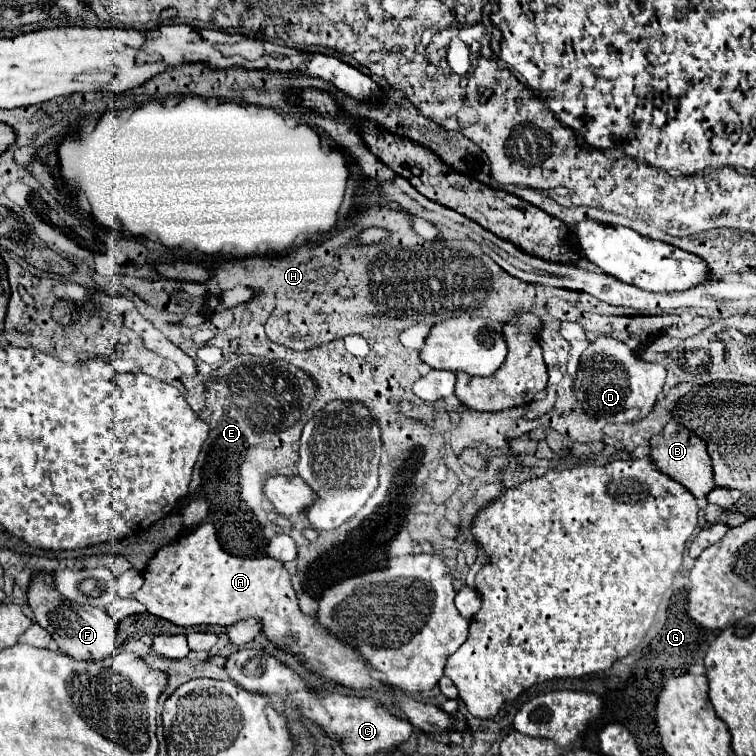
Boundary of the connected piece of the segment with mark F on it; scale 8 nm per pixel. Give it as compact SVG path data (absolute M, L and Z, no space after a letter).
M38 571L32 577L30 589L28 589L28 605L34 611L34 619L38 625L42 625L52 639L58 643L60 651L76 661L104 661L114 655L116 651L116 623L114 619L98 607L76 607L70 601L62 599L60 593L54 589L54 577L50 573Z

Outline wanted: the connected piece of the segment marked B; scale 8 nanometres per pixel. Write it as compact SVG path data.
M670 421L662 429L662 433L650 439L650 459L654 461L656 467L660 467L662 473L682 483L694 497L704 497L716 487L712 479L712 463L706 451L706 443L676 421Z

